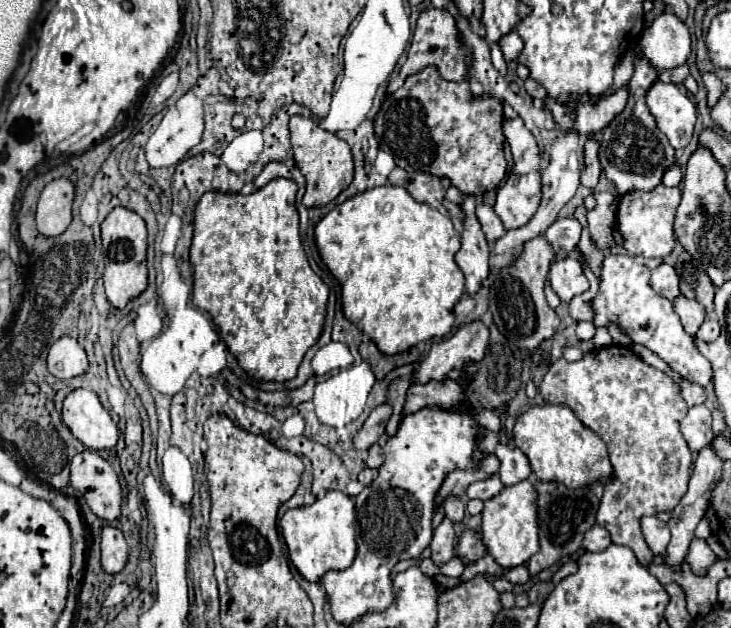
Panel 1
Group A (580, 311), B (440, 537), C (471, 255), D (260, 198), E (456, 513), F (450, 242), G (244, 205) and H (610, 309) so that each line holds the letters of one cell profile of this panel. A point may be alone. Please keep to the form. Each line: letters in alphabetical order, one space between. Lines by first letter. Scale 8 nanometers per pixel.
A
B
C
D G
E
F
H

